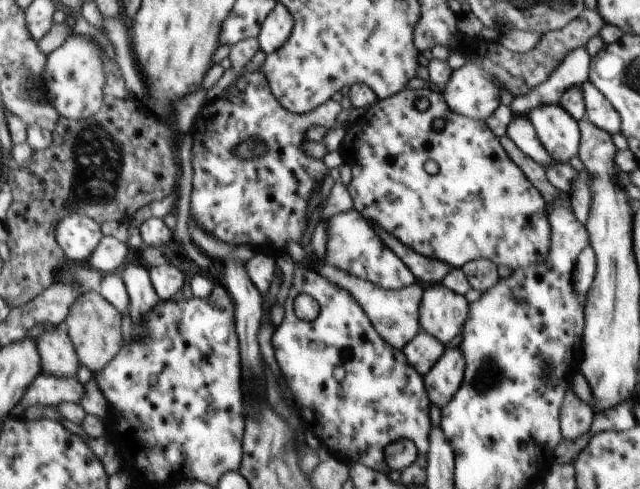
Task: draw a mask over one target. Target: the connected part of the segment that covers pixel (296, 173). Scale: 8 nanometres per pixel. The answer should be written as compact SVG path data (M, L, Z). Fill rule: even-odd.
M260 70L243 72L219 97L202 105L190 133L193 138L190 217L194 223L202 231L228 245L247 245L253 250L267 254L275 261L286 254L288 242L300 244L309 219L308 201L312 195L319 192L323 179L330 171L323 160L316 160L305 153L303 143L307 141L307 129L335 126L341 110L341 104L331 98L309 113L291 113L275 99L265 75ZM257 138L266 146L265 154L248 159L240 158L236 154L236 148L240 144Z

